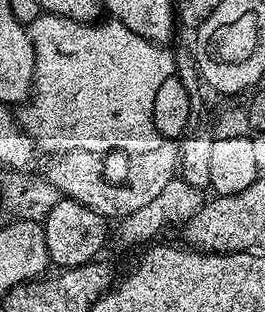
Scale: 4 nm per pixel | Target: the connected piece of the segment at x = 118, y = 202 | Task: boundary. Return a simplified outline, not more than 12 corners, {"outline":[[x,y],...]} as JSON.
{"outline":[[180,143],[69,152],[45,180],[118,220],[177,177]]}

